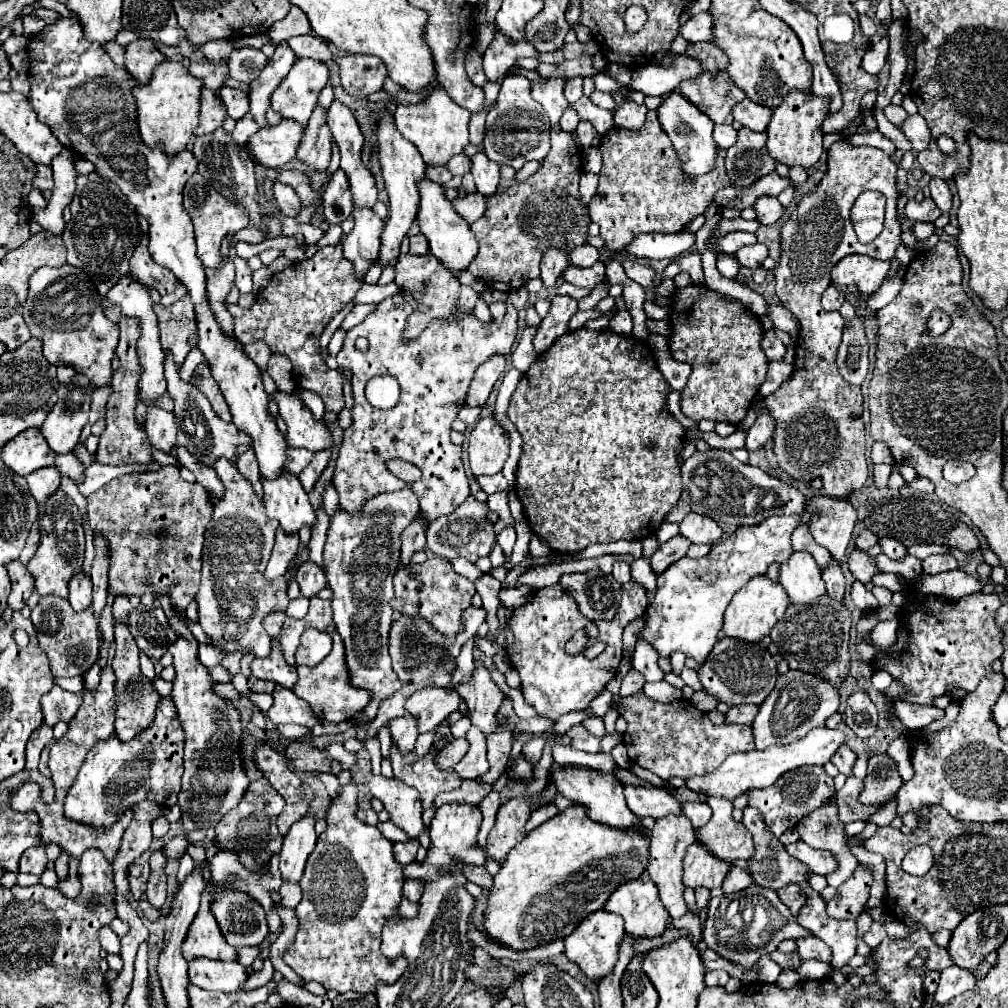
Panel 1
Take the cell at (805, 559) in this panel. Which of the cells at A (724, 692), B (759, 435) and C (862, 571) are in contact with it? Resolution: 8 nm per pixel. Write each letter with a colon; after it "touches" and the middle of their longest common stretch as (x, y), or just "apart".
A: apart
B: apart
C: apart

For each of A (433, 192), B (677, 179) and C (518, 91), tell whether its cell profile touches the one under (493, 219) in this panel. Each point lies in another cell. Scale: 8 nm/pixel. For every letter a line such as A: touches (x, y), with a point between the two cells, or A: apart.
A: touches (477, 244)
B: touches (588, 212)
C: touches (547, 118)

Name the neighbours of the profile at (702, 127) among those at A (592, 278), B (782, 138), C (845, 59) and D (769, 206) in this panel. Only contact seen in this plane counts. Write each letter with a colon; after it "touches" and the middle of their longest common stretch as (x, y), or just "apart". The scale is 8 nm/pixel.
A: apart
B: apart
C: apart
D: apart

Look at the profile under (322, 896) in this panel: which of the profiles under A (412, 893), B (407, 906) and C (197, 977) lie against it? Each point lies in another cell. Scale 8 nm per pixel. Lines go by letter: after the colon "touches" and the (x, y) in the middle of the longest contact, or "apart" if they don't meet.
A: touches (402, 887)
B: touches (398, 906)
C: apart

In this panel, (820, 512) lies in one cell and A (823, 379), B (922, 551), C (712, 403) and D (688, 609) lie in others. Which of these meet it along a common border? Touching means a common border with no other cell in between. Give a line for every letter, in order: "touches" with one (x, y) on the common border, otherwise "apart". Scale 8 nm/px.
A: touches (832, 496)
B: apart
C: apart
D: touches (809, 516)

